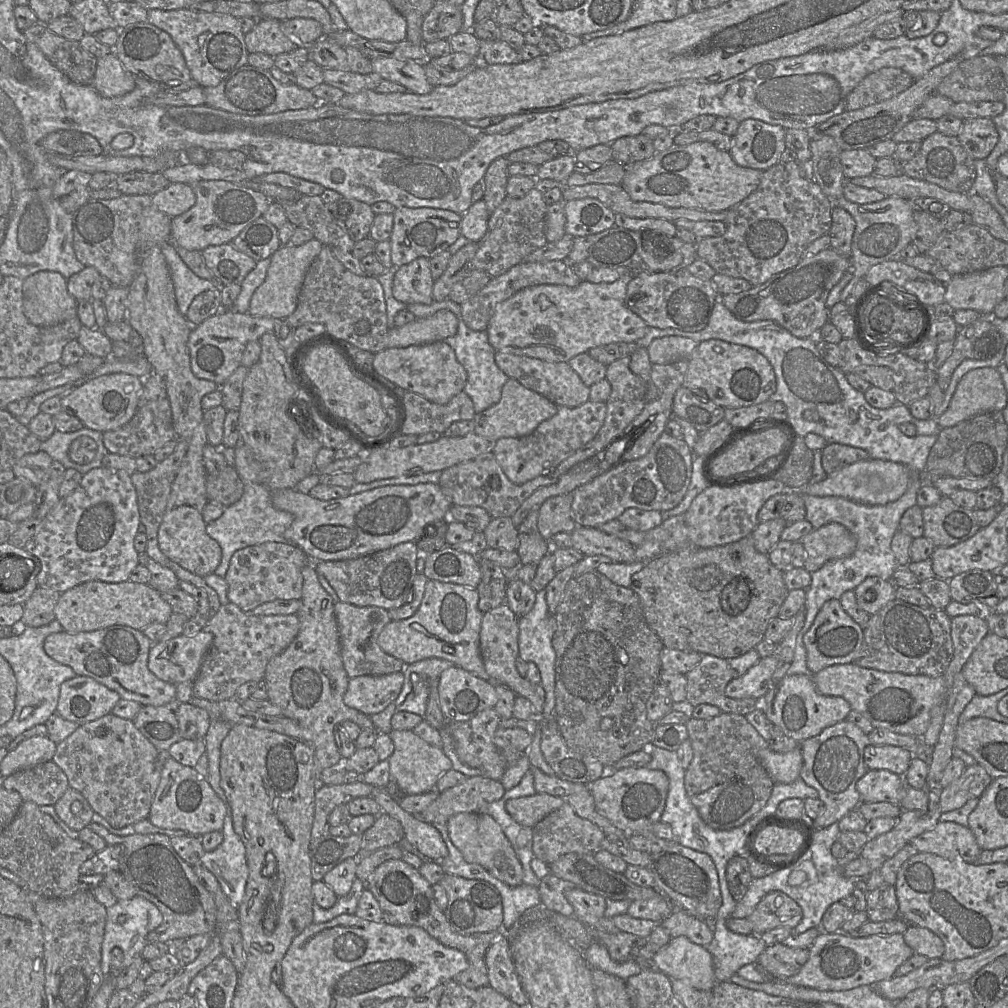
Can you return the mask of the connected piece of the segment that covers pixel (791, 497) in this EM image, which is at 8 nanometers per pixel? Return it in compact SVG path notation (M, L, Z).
M786 490L783 493L770 497L763 504L758 513L758 520L760 523L781 518L788 525L804 520L805 515L806 508L803 494L794 490Z

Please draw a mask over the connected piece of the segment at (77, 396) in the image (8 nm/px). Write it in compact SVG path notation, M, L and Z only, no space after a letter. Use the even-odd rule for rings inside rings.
M126 373L104 374L85 378L73 391L61 396L62 411L77 417L85 427L106 432L127 424L139 407L143 379Z

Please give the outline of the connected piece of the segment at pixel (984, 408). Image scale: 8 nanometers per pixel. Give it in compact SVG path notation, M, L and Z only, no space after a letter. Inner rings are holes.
M983 367L967 372L957 385L950 405L937 419L940 428L947 428L977 414L1002 411L1007 405L1007 392L1002 377L996 368Z

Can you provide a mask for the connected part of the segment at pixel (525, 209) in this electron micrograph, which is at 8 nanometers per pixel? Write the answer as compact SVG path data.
M535 187L521 198L507 196L490 214L486 234L477 242L478 249L471 261L471 269L482 270L493 278L504 274L533 251L543 247L548 242L545 234L547 211L543 194Z

